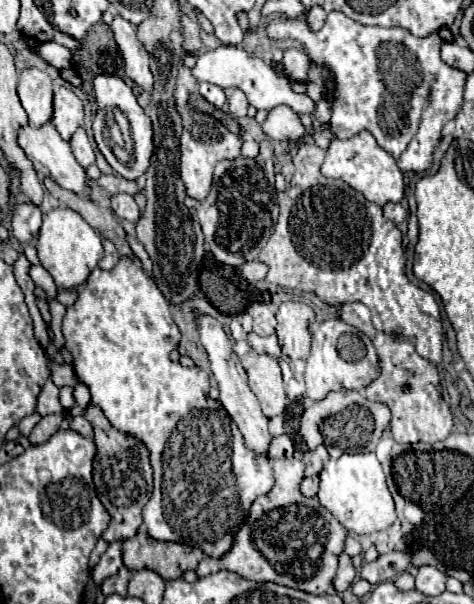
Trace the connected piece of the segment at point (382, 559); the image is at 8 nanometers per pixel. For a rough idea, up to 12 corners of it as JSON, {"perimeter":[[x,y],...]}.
{"perimeter":[[402,551],[380,555],[362,567],[362,579],[378,585],[410,565]]}

